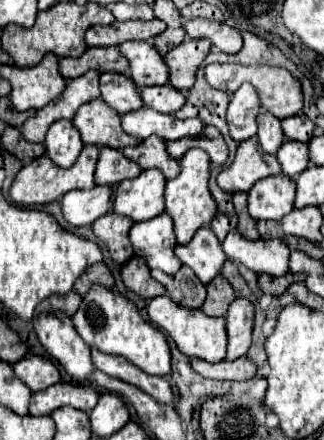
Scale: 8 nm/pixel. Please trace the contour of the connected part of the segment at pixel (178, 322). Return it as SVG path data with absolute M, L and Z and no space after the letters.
M166 295L154 297L148 303L148 317L154 325L164 329L174 339L174 343L184 355L198 357L210 363L218 363L226 357L226 327L224 327L222 317L208 317L200 309L180 307L174 301L170 301Z

